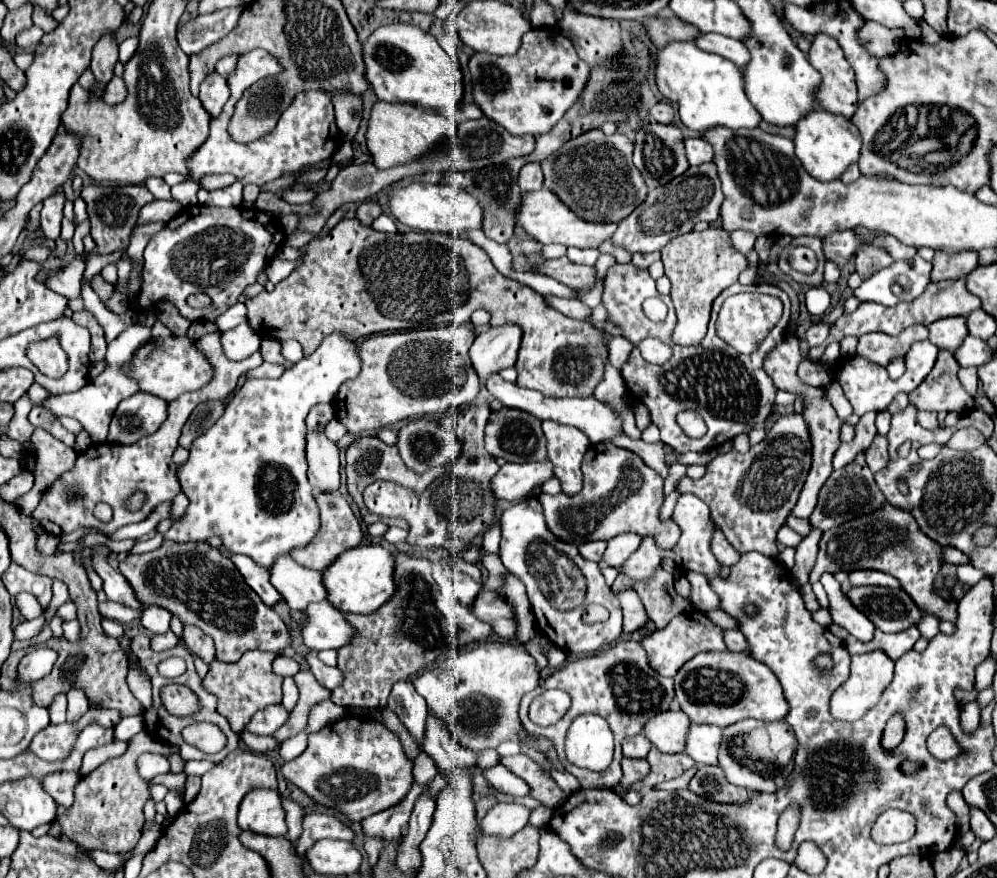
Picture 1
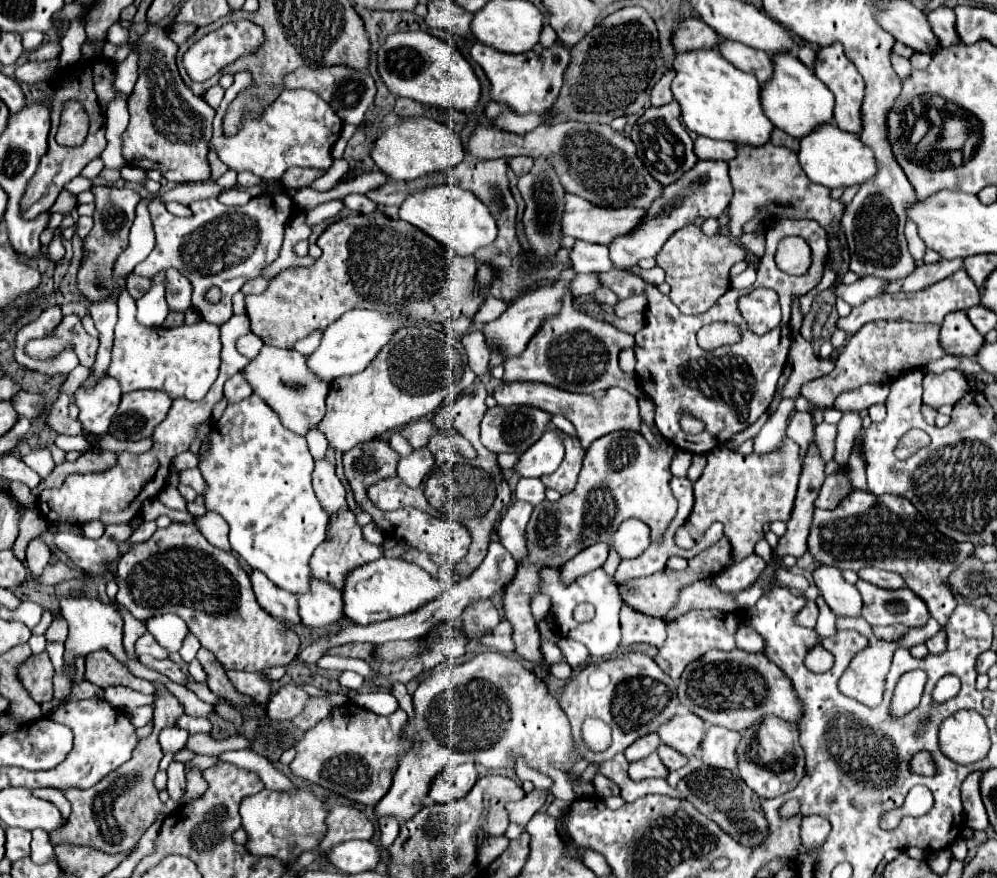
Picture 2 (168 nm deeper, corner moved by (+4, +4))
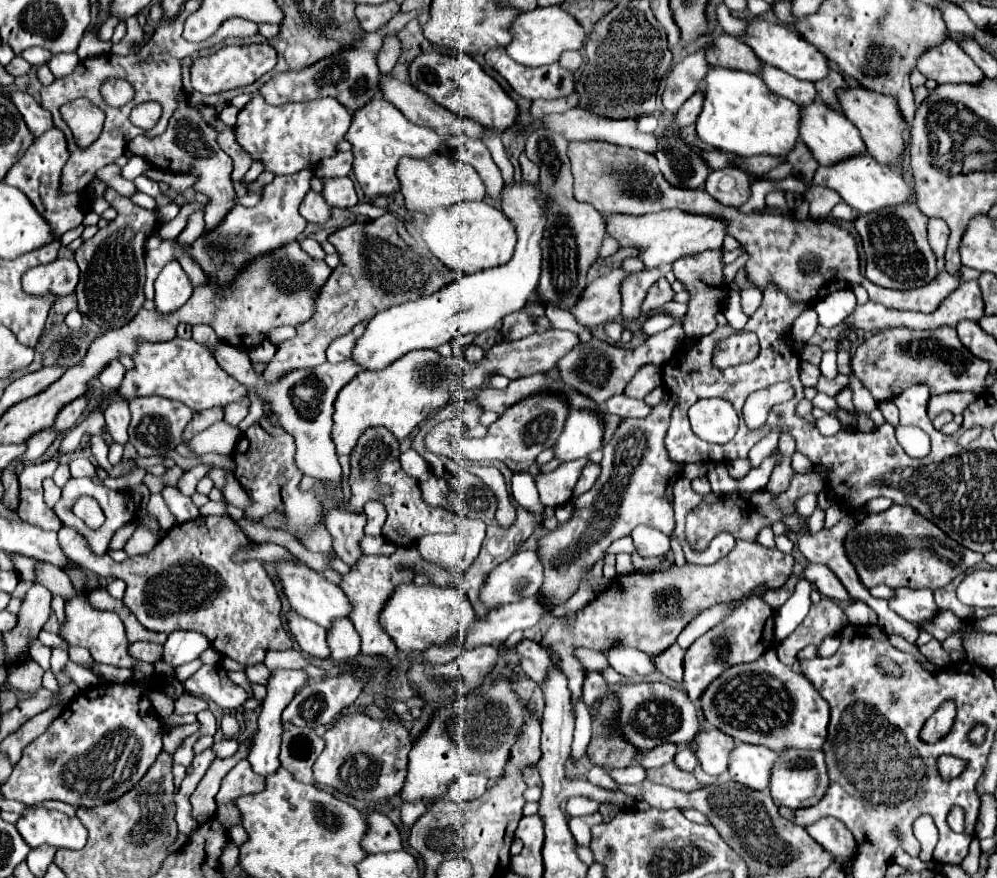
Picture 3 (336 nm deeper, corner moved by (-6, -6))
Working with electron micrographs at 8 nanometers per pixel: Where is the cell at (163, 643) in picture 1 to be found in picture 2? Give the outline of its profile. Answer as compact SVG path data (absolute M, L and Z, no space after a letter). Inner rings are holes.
M145 633L137 639L135 643L135 653L137 655L153 655L155 659L165 659L167 653L165 649L161 649L161 645L157 645L157 641L153 641L151 633Z

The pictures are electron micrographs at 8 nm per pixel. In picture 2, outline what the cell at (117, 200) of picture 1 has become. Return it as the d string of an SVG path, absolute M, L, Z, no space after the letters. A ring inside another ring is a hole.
M107 185L93 187L91 191L95 193L95 213L93 213L95 223L83 241L83 257L77 271L77 289L89 303L97 303L105 299L111 291L115 289L121 291L125 287L125 277L115 277L113 265L117 257L125 251L129 227L135 219L135 207L141 197L131 189L117 189Z

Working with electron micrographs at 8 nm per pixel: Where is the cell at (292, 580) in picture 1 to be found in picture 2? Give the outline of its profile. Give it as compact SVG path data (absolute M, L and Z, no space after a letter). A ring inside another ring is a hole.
M313 577L313 593L299 597L299 613L309 629L327 629L343 619L343 597L325 581Z

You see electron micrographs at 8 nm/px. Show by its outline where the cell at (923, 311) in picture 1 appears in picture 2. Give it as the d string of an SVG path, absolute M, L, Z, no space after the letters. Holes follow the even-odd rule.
M959 269L951 277L923 289L917 293L897 293L897 295L879 295L871 297L865 303L853 307L851 315L845 319L839 319L837 327L845 333L859 331L865 323L877 321L877 319L893 319L893 321L913 321L913 323L943 323L943 317L951 311L965 311L973 305L977 305L981 299L977 285L971 281L971 277L965 273L965 269Z

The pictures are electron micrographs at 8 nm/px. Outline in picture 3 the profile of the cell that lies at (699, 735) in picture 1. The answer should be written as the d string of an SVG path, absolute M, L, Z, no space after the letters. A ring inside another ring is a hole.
M737 741L735 751L731 751L729 775L741 785L765 791L769 787L769 773L775 759L777 753L767 747Z

